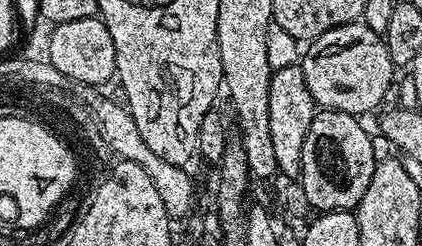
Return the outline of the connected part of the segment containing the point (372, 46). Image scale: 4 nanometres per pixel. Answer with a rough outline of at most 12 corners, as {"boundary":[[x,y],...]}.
{"boundary":[[364,22],[336,25],[300,66],[319,108],[362,117],[396,68]]}

